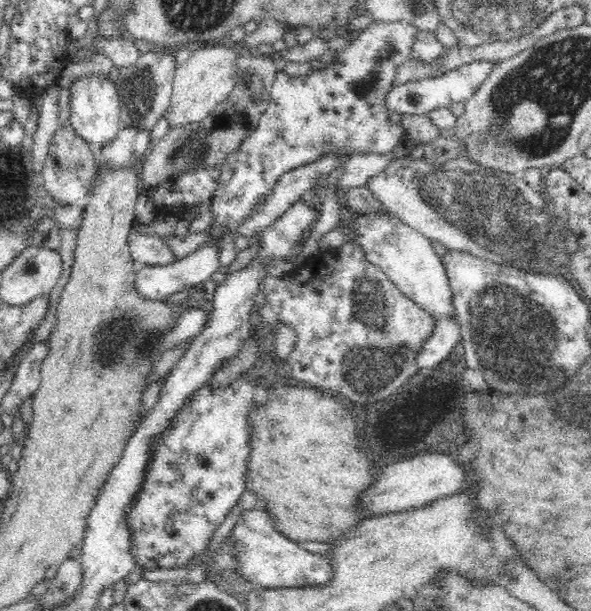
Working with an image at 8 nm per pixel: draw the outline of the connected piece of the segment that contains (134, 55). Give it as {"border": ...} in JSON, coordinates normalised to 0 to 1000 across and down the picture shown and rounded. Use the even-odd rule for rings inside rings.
{"border":[[[190,61],[186,64],[157,62],[157,82],[164,88],[178,88],[191,98],[191,105],[203,115],[225,106],[242,92],[230,77],[227,65],[218,61]]]}

